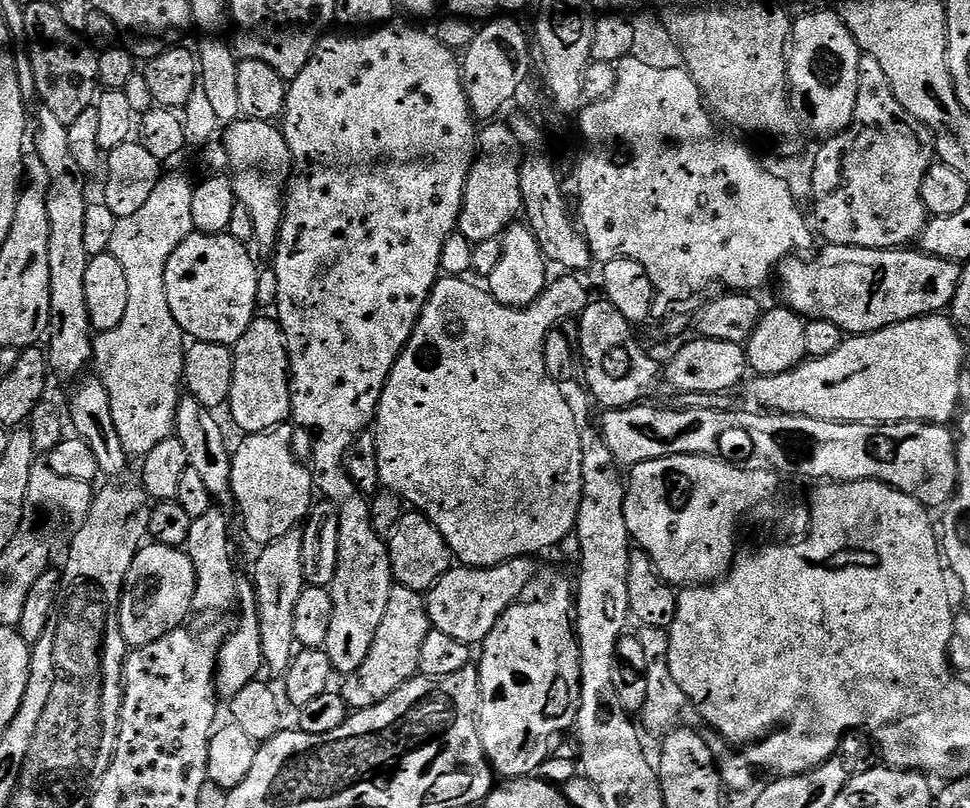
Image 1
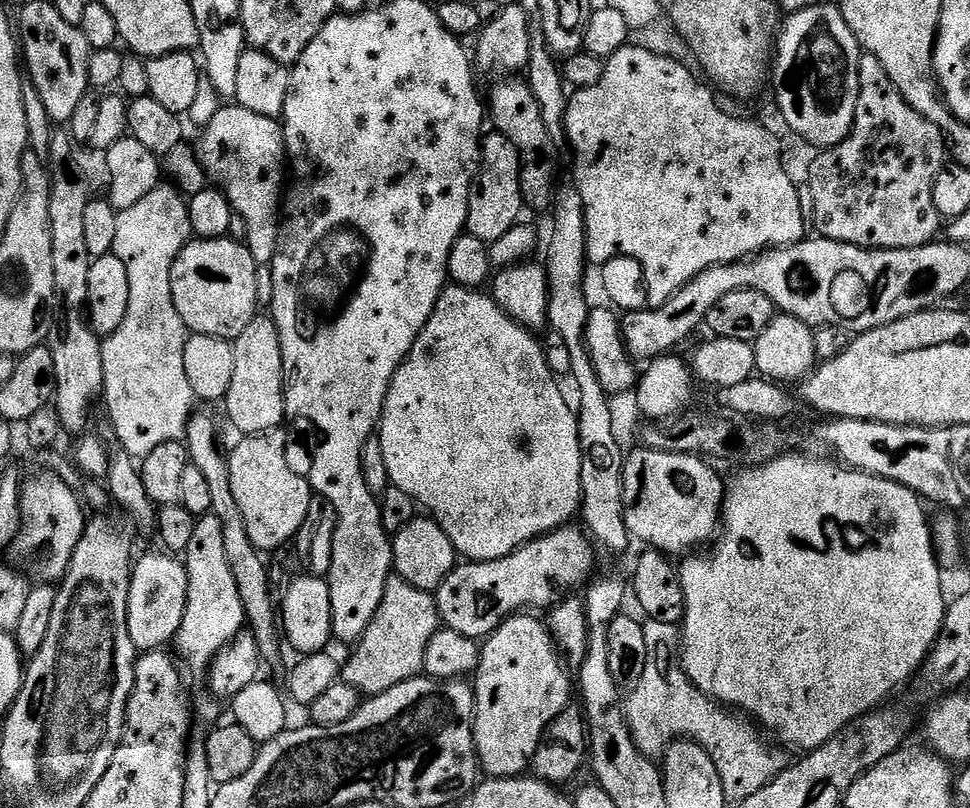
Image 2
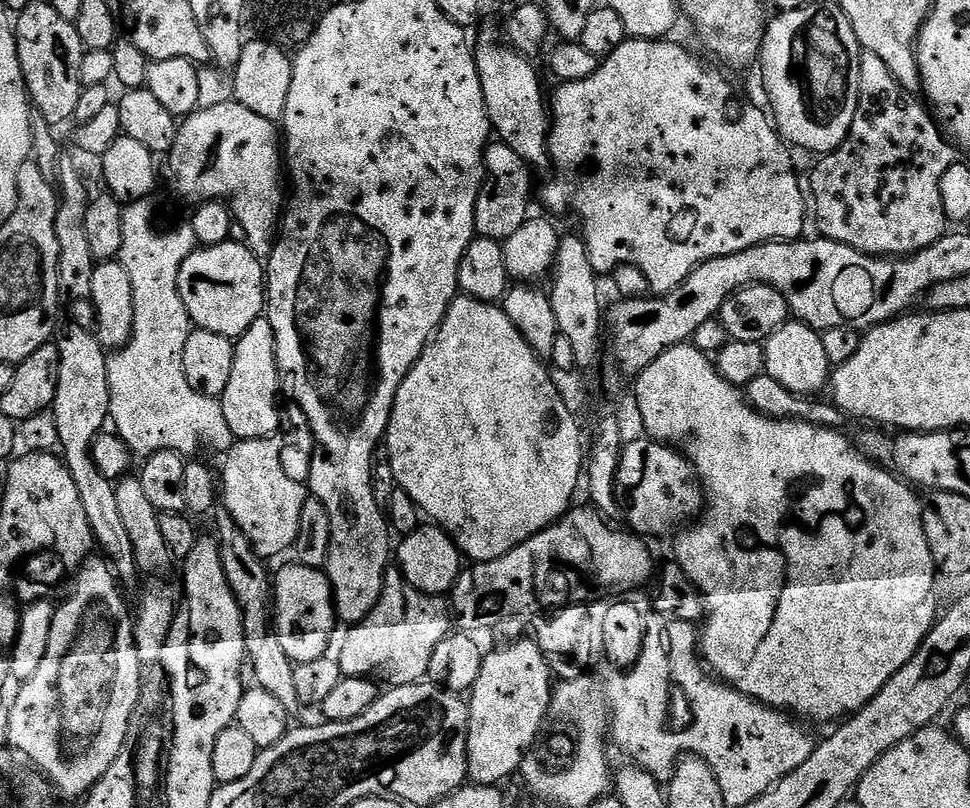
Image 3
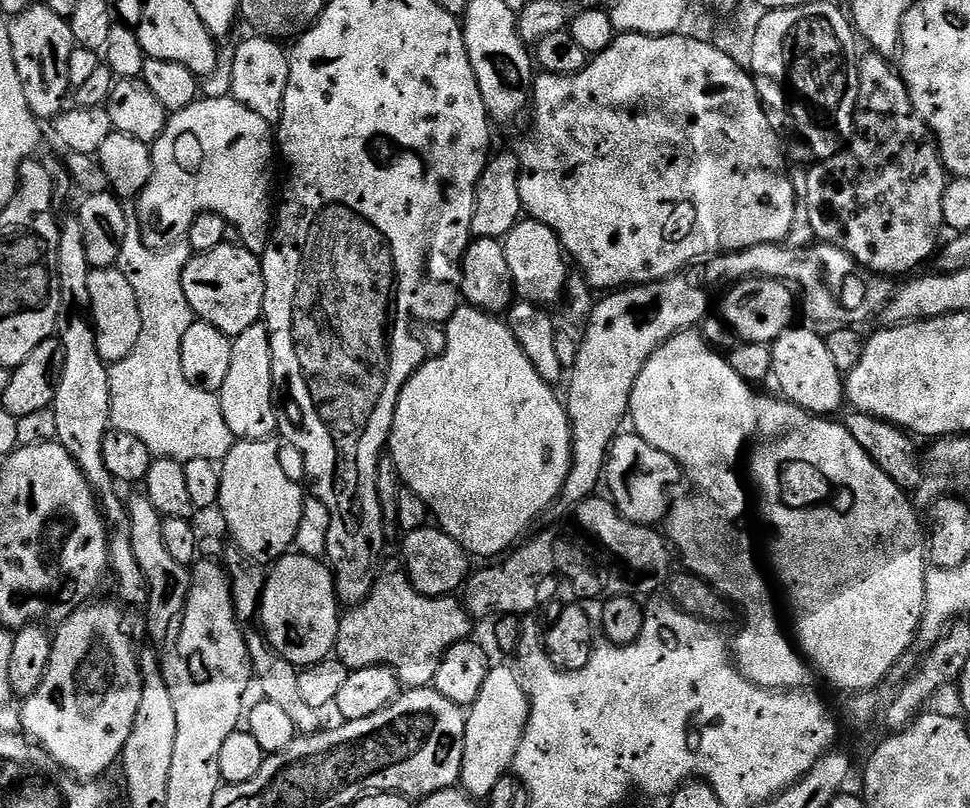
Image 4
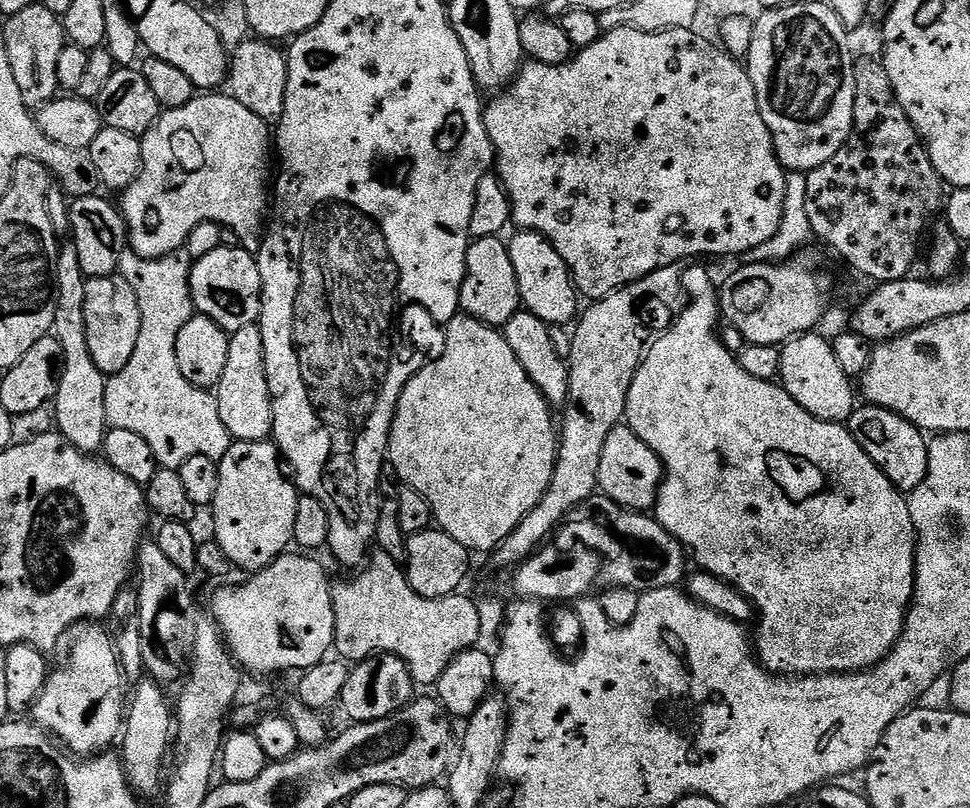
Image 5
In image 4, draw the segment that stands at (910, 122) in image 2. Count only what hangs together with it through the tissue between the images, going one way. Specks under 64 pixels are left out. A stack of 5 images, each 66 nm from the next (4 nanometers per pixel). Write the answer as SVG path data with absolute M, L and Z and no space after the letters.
M871 50L865 51L865 53L865 56L863 53L856 62L858 66L858 98L856 99L856 115L854 117L854 135L829 160L813 163L807 169L808 181L806 182L806 194L802 197L802 204L810 214L810 226L814 226L814 234L819 243L832 244L835 248L840 248L846 254L850 254L850 258L857 260L863 268L868 268L877 276L897 278L896 276L905 275L904 277L907 277L912 274L907 274L907 272L914 271L923 260L928 260L931 256L933 259L934 253L941 243L940 231L945 231L946 228L942 214L942 198L949 177L946 175L946 169L940 157L940 148L936 145L936 136L928 129L928 123L914 110L914 106L910 102L908 88L899 71L893 65L892 68L888 65L891 64L889 57Z

